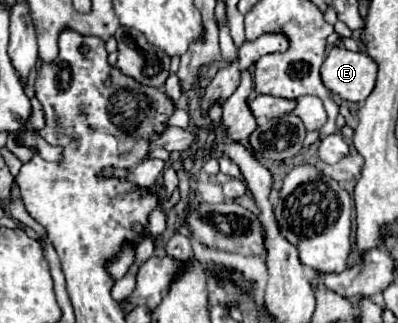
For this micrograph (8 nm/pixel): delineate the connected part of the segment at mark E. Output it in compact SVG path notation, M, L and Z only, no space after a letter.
M335 46L323 66L321 66L321 78L325 86L341 96L347 102L363 102L375 88L375 78L377 78L377 62L367 54L367 52L351 52L343 46Z

